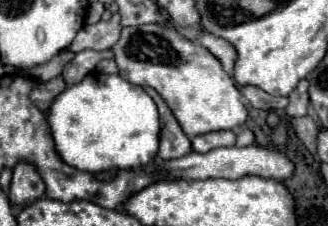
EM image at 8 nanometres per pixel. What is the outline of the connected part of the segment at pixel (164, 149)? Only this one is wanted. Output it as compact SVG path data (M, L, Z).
M145 87L145 91L151 95L151 99L157 103L159 107L159 117L161 117L161 145L159 145L159 157L169 161L169 159L179 159L187 153L193 151L191 147L191 139L185 135L185 131L181 129L179 121L175 119L175 115L171 113L171 109L167 107L167 103L163 101L163 97L151 89Z

